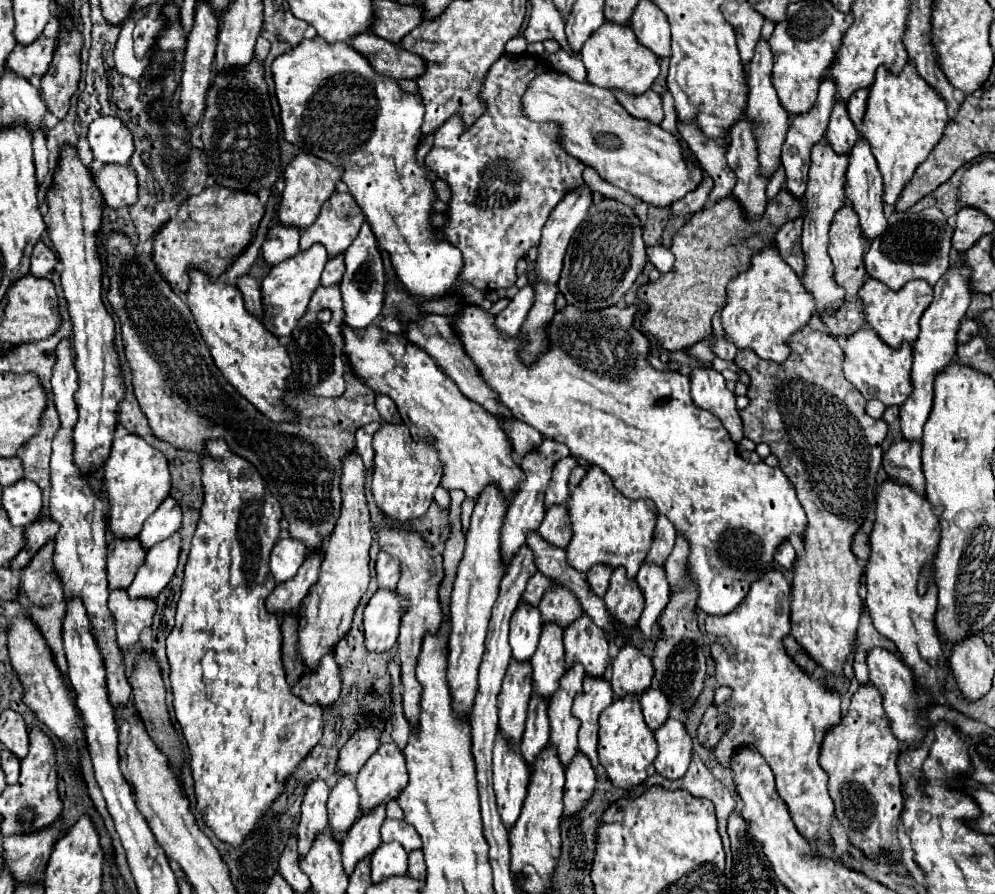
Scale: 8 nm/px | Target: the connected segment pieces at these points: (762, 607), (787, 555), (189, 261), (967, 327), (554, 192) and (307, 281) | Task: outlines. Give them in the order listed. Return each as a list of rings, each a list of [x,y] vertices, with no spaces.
[[[773,570],[763,574],[759,580],[753,582],[749,594],[745,600],[729,614],[725,616],[707,616],[705,628],[709,636],[709,646],[711,654],[717,664],[729,662],[729,670],[719,672],[717,668],[717,682],[725,684],[733,690],[733,698],[729,704],[719,706],[719,714],[725,720],[727,716],[733,720],[733,726],[727,730],[727,734],[721,738],[721,742],[715,746],[715,756],[719,762],[727,766],[727,756],[739,748],[739,746],[753,746],[761,752],[761,756],[767,760],[769,768],[775,774],[777,782],[777,792],[785,800],[789,814],[803,838],[809,842],[819,842],[821,836],[829,838],[827,844],[833,844],[831,840],[831,820],[835,814],[835,804],[827,792],[827,772],[819,764],[819,754],[821,754],[821,744],[827,736],[827,732],[841,722],[841,708],[839,708],[839,694],[829,692],[821,680],[813,676],[805,676],[789,656],[785,656],[785,648],[781,648],[781,640],[789,634],[791,630],[791,584],[785,578],[783,572]]]
[[[781,544],[781,548],[777,550],[777,564],[783,566],[785,570],[793,570],[793,564],[795,564],[795,548],[791,544]]]
[[[221,186],[205,188],[197,196],[189,196],[165,226],[153,236],[153,262],[161,276],[171,284],[173,290],[185,294],[189,290],[191,270],[207,274],[217,280],[233,260],[247,248],[263,218],[263,204],[253,194],[231,192]]]
[[[965,318],[965,320],[961,322],[961,326],[959,326],[957,340],[959,340],[959,344],[963,344],[965,340],[969,340],[969,338],[973,338],[973,336],[977,336],[977,334],[979,334],[979,324],[977,324],[975,320],[971,320],[971,318]]]
[[[529,52],[525,54],[505,54],[501,56],[501,60],[497,60],[497,64],[493,64],[493,68],[489,70],[489,76],[485,78],[485,86],[481,90],[481,96],[483,100],[487,100],[487,110],[483,116],[479,116],[471,126],[465,126],[461,122],[461,126],[451,126],[451,118],[435,132],[435,142],[433,142],[433,148],[429,150],[429,154],[425,156],[425,166],[429,170],[433,170],[439,178],[443,178],[449,186],[451,186],[451,202],[449,202],[449,224],[445,228],[441,228],[441,236],[447,238],[449,242],[453,242],[461,252],[463,252],[463,272],[459,276],[459,280],[467,280],[471,282],[475,288],[479,288],[481,292],[491,292],[491,290],[497,290],[497,288],[511,288],[517,280],[517,274],[515,274],[515,266],[521,258],[527,256],[527,252],[535,246],[539,246],[539,240],[541,240],[541,230],[551,214],[551,210],[561,202],[561,196],[565,196],[565,192],[569,192],[569,188],[577,188],[577,184],[581,184],[583,180],[583,170],[585,170],[585,164],[579,160],[579,158],[573,158],[571,154],[567,154],[559,142],[561,138],[561,126],[557,122],[533,122],[525,116],[523,112],[523,94],[527,92],[531,80],[539,74],[545,74],[549,72],[549,64],[541,58],[541,56],[533,56]]]
[[[313,244],[307,250],[301,250],[299,254],[283,260],[281,264],[273,266],[269,274],[263,278],[261,294],[263,294],[263,308],[265,308],[265,326],[275,336],[287,336],[297,326],[299,318],[305,314],[307,304],[319,286],[321,272],[325,268],[325,262],[329,260],[327,250],[321,244]]]

